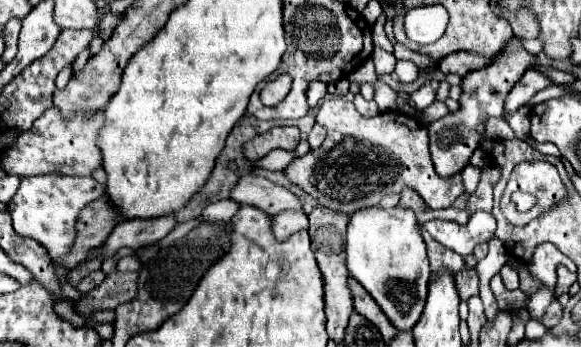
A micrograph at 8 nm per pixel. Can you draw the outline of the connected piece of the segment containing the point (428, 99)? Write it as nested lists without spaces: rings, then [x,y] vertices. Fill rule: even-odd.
[[[433,80],[433,82],[429,82],[429,84],[423,84],[417,92],[411,94],[411,100],[415,102],[417,108],[427,108],[431,102],[435,102],[437,88],[439,88],[439,82],[437,82],[437,80]]]

